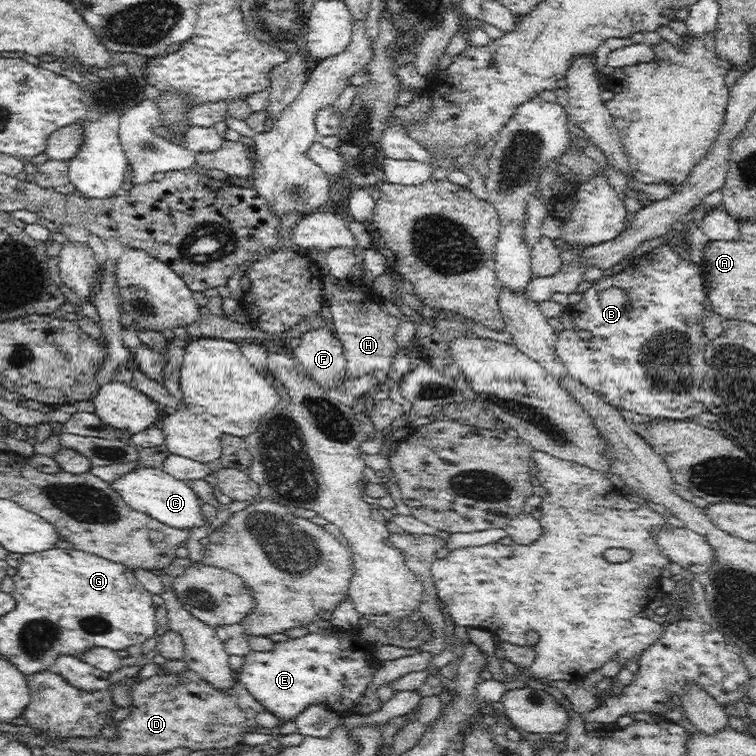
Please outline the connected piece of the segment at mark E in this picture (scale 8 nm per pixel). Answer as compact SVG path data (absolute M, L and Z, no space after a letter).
M330 627L324 630L324 633L312 633L299 638L288 638L286 641L276 642L276 646L272 650L266 652L258 652L250 650L245 655L242 667L237 674L240 677L240 682L260 705L264 705L265 710L283 721L279 724L284 724L287 721L294 721L295 718L307 706L317 702L326 702L332 711L342 715L355 713L354 709L359 702L361 696L365 696L364 692L376 670L376 665L373 664L373 654L365 654L361 649L370 644L366 639L362 638L358 629L341 630L336 627Z

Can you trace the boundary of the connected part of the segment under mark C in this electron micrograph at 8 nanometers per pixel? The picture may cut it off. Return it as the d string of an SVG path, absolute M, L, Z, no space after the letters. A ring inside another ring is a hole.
M158 468L132 470L112 482L112 487L122 495L130 508L147 514L172 528L200 528L206 524L200 497L187 481L174 478Z

